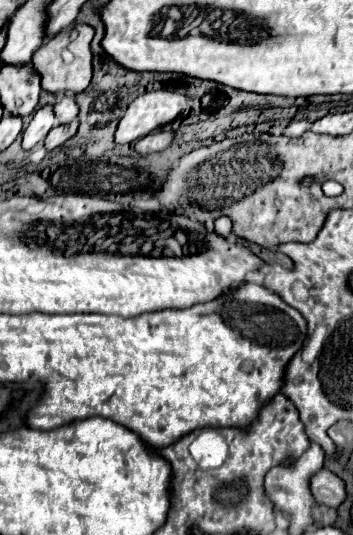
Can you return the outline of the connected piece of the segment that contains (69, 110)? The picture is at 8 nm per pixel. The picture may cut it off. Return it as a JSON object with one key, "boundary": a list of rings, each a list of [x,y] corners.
{"boundary":[[[64,96],[60,102],[54,104],[54,114],[60,124],[72,122],[78,116],[78,112],[80,112],[80,108],[78,108],[74,96]]]}

